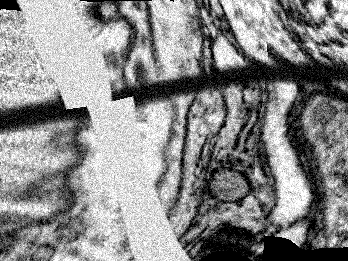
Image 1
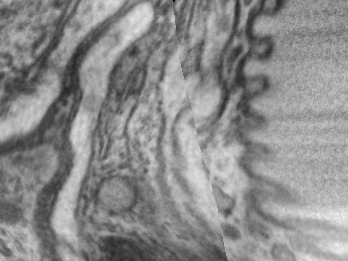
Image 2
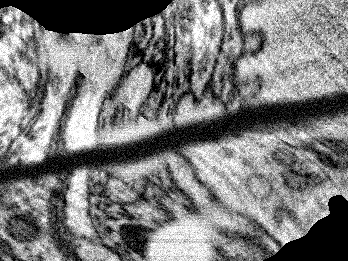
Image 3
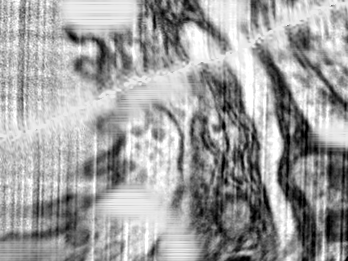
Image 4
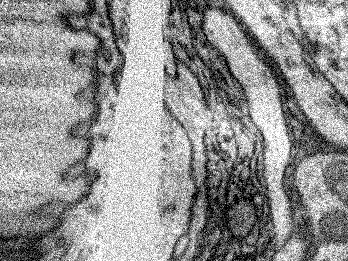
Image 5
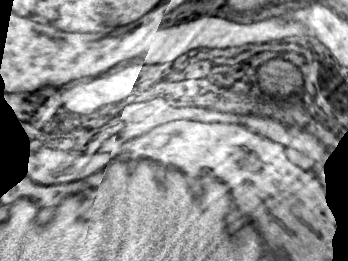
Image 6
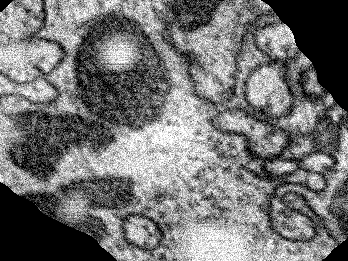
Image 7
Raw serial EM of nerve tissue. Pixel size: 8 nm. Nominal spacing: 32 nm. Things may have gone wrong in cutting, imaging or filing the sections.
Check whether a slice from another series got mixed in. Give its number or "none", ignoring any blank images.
7

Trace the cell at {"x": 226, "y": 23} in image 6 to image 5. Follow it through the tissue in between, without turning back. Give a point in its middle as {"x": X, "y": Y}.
{"x": 266, "y": 105}

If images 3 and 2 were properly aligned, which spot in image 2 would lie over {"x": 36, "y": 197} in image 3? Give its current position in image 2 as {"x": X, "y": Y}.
{"x": 29, "y": 187}

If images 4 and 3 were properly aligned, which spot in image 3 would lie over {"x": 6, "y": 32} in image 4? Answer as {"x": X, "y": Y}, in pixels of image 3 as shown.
{"x": 321, "y": 24}

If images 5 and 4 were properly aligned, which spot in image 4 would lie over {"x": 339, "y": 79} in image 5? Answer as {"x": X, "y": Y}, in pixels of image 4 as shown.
{"x": 332, "y": 74}

